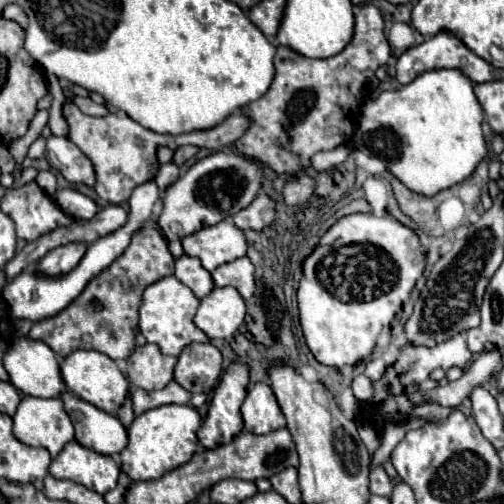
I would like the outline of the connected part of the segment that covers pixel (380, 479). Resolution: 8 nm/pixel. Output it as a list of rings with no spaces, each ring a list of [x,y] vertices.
[[[381,465],[373,467],[373,469],[369,471],[369,491],[371,491],[373,495],[389,497],[391,489],[393,489],[393,483],[391,483],[389,475],[385,473],[385,469],[383,469]]]

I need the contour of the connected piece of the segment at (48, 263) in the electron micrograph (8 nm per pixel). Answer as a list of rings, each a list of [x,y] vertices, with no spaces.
[[[69,243],[69,245],[57,247],[39,261],[37,269],[41,269],[41,273],[53,273],[53,275],[69,273],[69,269],[77,267],[85,251],[87,251],[85,243]]]

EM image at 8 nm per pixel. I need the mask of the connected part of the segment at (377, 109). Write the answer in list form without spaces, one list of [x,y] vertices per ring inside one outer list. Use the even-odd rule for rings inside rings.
[[[425,71],[409,85],[383,91],[377,99],[369,99],[363,105],[353,133],[353,147],[385,161],[387,169],[407,189],[431,197],[465,181],[485,159],[483,117],[483,109],[473,93],[473,81],[463,71]]]

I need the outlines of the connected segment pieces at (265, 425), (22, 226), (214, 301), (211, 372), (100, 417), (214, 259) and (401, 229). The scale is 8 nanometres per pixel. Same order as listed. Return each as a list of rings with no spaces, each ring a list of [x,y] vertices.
[[[255,383],[255,387],[247,393],[241,415],[245,421],[245,429],[255,435],[265,435],[269,431],[285,427],[285,417],[281,407],[267,383]]]
[[[35,181],[11,189],[3,197],[1,209],[15,221],[17,237],[25,241],[33,241],[55,227],[69,225],[73,221],[41,187],[37,187]]]
[[[215,287],[195,315],[195,325],[211,339],[233,335],[245,319],[245,301],[235,287]]]
[[[193,343],[183,349],[175,365],[175,381],[189,393],[211,393],[219,381],[223,359],[211,343]]]
[[[65,393],[61,399],[75,425],[75,439],[83,447],[93,449],[101,455],[123,451],[127,445],[127,431],[115,415],[109,415],[95,405],[73,397],[71,393]]]
[[[219,221],[217,225],[209,225],[209,227],[203,227],[191,235],[187,235],[183,239],[183,249],[189,257],[197,257],[207,271],[215,271],[223,263],[231,263],[239,257],[245,257],[247,241],[245,241],[243,231],[237,225],[233,225],[233,221]]]
[[[351,213],[341,217],[319,241],[315,251],[303,263],[303,277],[297,291],[301,327],[305,341],[323,365],[343,367],[363,361],[371,355],[375,339],[387,327],[403,301],[409,297],[417,279],[423,275],[425,255],[421,251],[419,237],[413,229],[405,227],[393,217],[375,217],[373,213]]]

